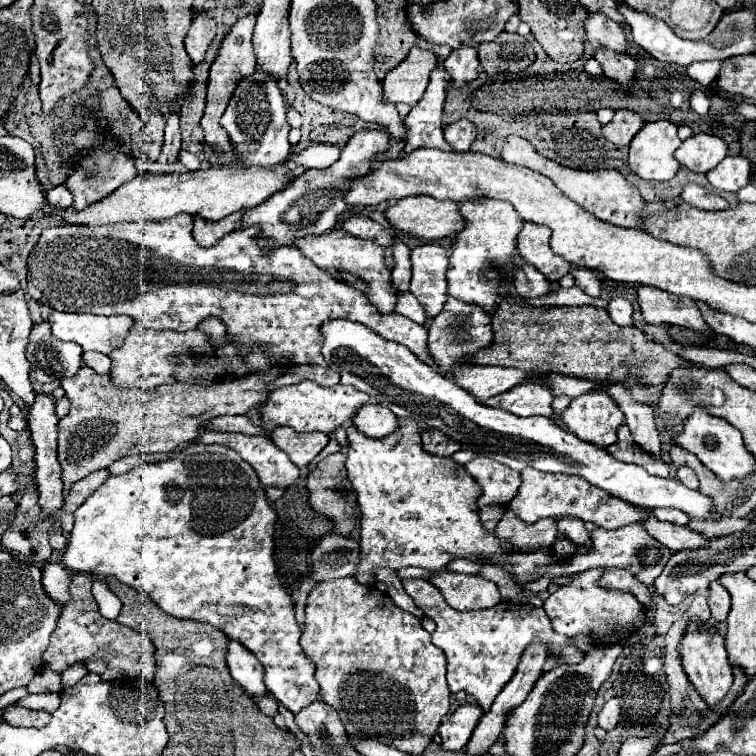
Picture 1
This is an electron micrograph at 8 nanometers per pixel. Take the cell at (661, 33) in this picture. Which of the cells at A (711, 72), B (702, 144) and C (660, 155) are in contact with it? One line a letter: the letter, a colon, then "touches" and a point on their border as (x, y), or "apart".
A: touches (706, 60)
B: apart
C: apart

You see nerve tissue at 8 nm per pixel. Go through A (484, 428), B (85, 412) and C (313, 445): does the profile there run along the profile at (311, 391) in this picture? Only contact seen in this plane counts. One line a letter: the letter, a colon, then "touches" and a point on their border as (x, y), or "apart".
A: touches (357, 389)
B: touches (265, 402)
C: touches (299, 431)

